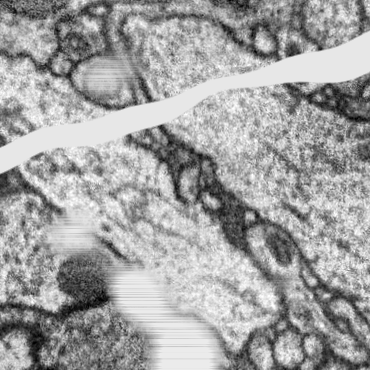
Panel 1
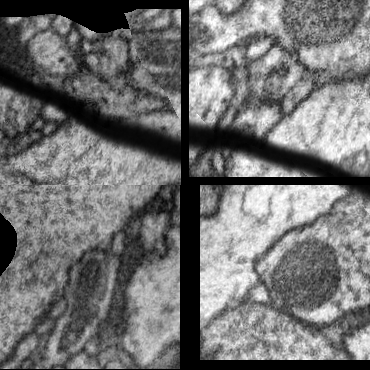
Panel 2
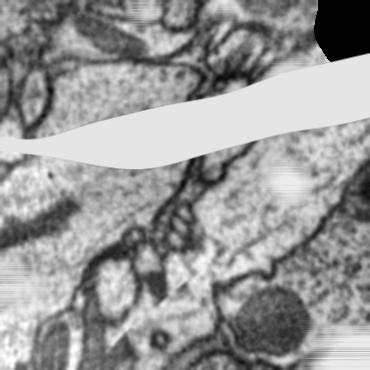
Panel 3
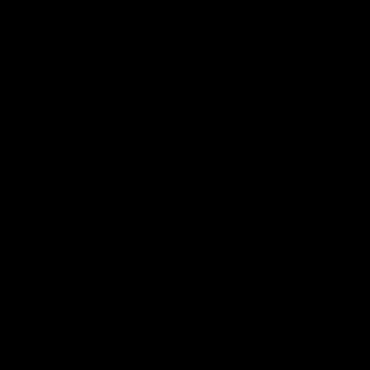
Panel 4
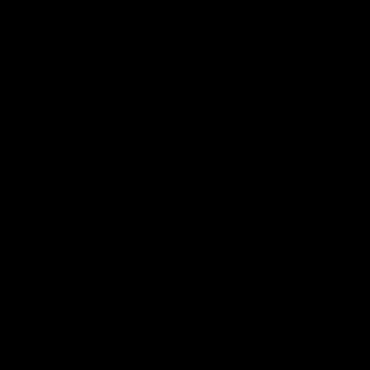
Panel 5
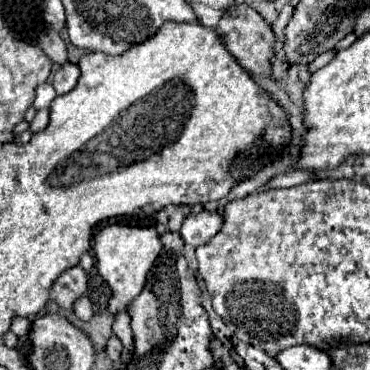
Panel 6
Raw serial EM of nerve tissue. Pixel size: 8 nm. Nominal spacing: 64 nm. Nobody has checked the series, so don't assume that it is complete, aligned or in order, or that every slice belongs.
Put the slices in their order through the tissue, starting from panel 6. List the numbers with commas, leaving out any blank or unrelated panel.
6, 3, 2, 1

